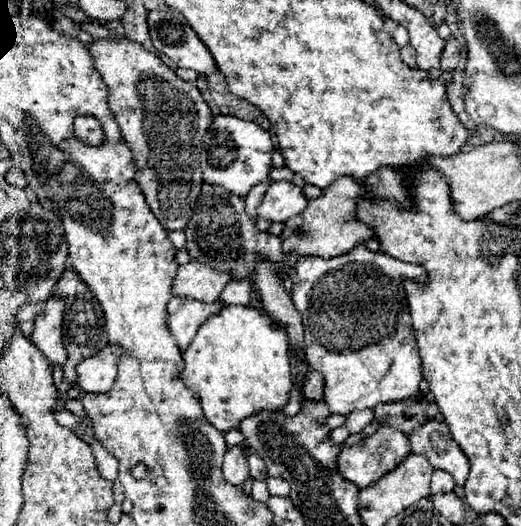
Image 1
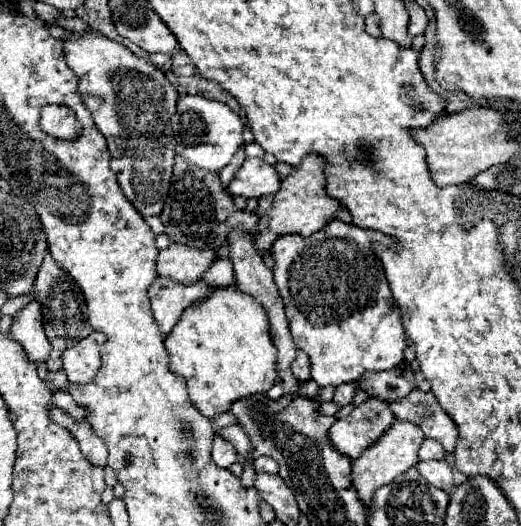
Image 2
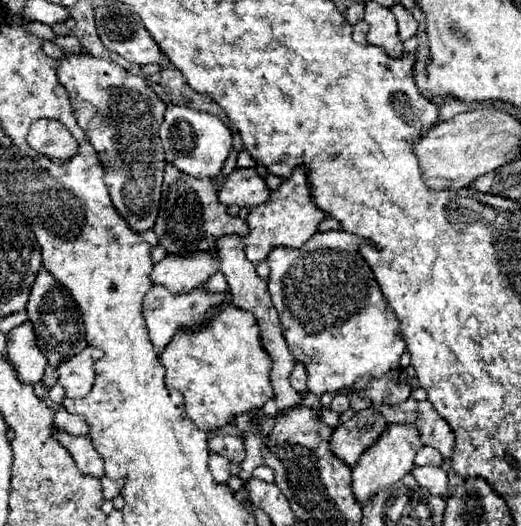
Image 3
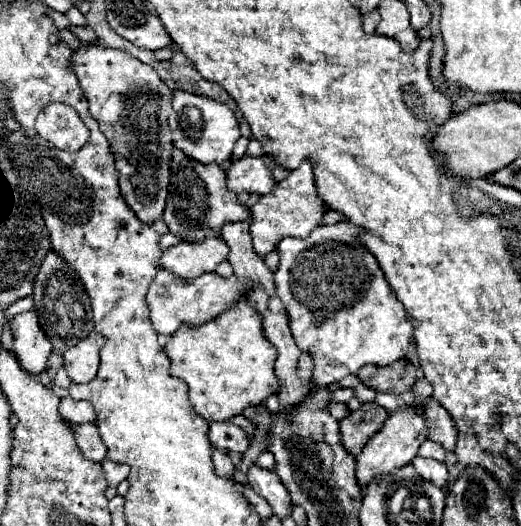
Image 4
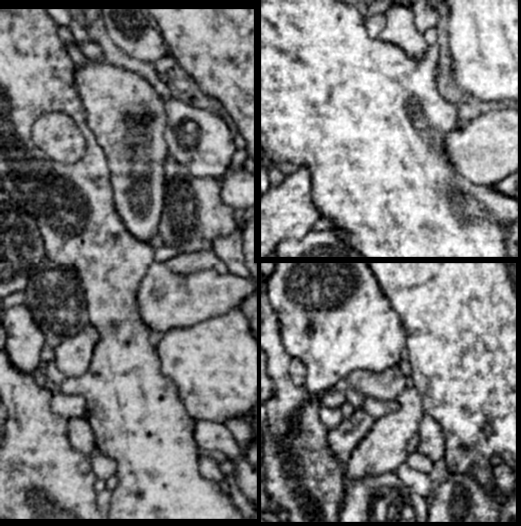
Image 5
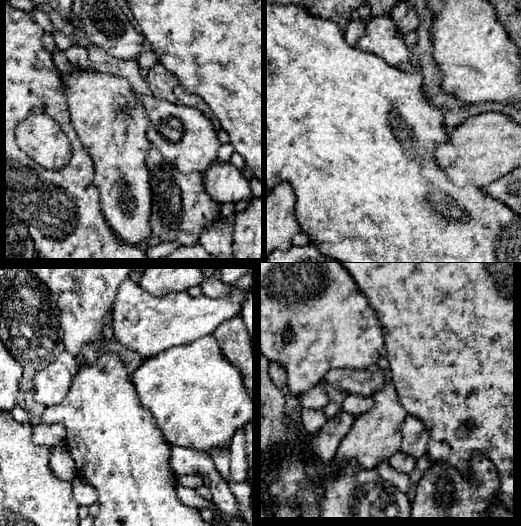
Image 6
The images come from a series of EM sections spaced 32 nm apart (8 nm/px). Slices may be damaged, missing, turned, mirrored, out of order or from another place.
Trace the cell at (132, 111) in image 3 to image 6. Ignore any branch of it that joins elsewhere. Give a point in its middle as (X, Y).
(113, 130)

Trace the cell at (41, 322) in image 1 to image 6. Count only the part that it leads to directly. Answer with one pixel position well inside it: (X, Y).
(0, 375)

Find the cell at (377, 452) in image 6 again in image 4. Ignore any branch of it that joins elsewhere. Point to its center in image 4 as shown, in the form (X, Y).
(398, 443)

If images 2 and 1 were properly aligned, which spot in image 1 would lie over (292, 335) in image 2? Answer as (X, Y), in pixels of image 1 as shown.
(309, 358)

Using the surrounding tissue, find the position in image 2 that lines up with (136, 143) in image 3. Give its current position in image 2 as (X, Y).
(145, 130)

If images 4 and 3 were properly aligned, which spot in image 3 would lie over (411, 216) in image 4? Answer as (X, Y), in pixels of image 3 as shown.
(403, 224)

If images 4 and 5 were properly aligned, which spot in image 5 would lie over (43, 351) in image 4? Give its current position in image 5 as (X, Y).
(35, 344)

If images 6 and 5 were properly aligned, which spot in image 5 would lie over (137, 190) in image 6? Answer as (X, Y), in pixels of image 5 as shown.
(150, 190)

